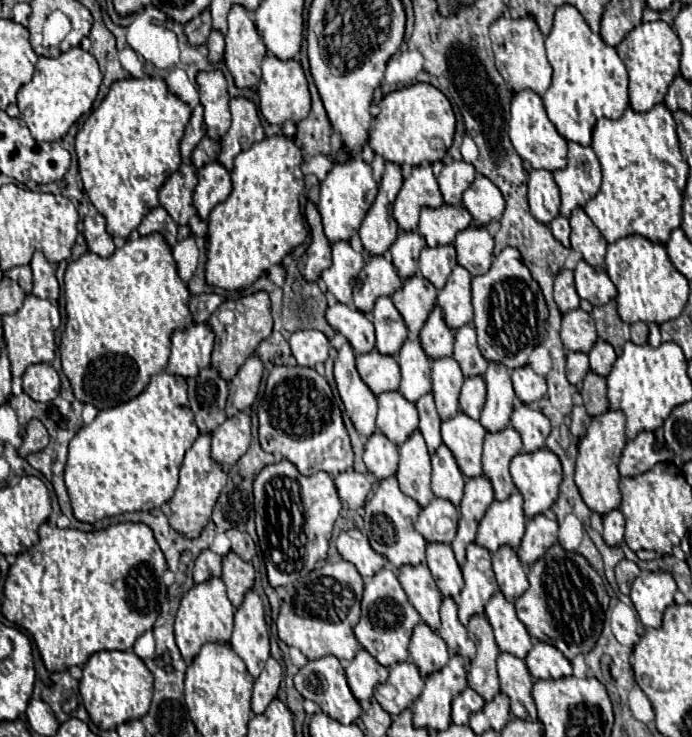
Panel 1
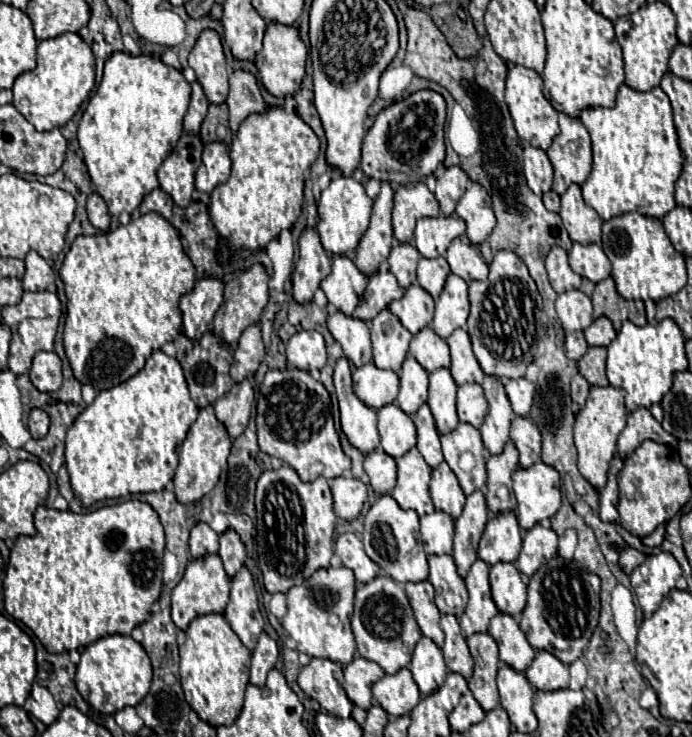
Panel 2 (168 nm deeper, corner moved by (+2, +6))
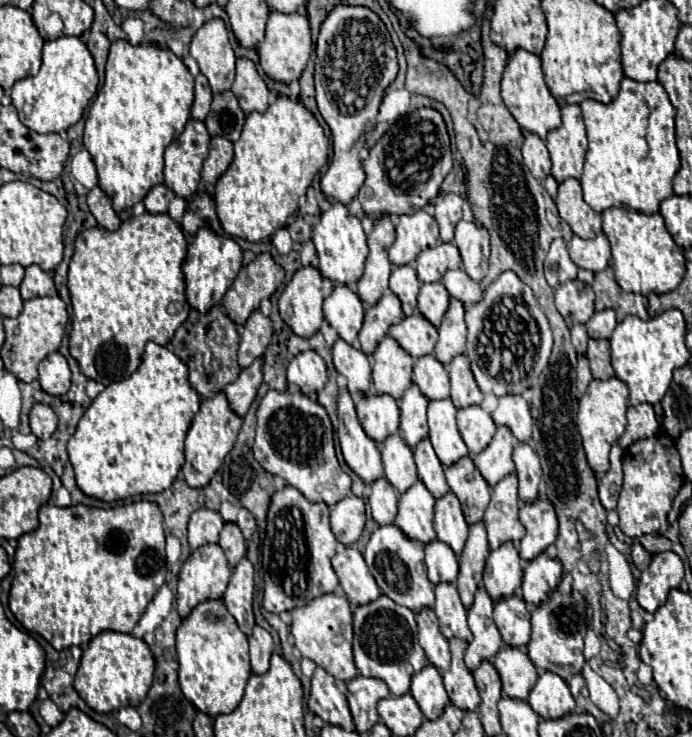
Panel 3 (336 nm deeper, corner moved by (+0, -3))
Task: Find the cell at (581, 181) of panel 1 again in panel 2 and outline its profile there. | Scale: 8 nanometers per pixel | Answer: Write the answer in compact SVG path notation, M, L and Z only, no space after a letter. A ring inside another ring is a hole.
M559 113L559 127L561 135L553 139L547 155L555 169L553 191L563 195L571 183L583 185L587 181L593 165L593 155L589 133L579 119L571 119L565 113Z

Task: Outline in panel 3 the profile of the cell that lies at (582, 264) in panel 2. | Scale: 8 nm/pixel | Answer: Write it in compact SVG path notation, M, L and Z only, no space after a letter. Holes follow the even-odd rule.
M577 234L571 238L569 256L579 268L587 268L591 272L601 272L609 266L611 260L611 248L605 234L599 234L595 238L579 238Z

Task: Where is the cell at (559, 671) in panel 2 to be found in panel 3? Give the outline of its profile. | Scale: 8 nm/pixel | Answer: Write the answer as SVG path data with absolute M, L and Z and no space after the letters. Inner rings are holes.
M543 672L539 676L527 702L541 718L563 718L563 714L577 710L567 682L553 672Z

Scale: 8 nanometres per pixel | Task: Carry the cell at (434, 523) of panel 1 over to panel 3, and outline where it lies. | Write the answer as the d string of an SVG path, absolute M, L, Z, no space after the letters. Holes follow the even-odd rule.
M435 540L425 548L425 564L427 564L427 576L431 584L439 584L439 582L451 582L455 584L457 580L457 572L459 572L459 564L457 564L457 556L453 554L453 550Z

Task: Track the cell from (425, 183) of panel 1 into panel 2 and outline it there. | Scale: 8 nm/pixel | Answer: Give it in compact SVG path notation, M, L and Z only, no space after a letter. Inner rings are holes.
M425 181L395 187L393 207L393 231L397 241L407 243L413 239L415 223L419 217L431 217L439 213L435 195L429 191Z

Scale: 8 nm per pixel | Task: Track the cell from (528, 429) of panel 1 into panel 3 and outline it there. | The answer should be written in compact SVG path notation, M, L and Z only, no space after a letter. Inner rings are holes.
M517 444L513 450L513 462L517 466L519 498L523 502L535 502L539 496L539 482L541 482L539 456L533 452L529 444Z

